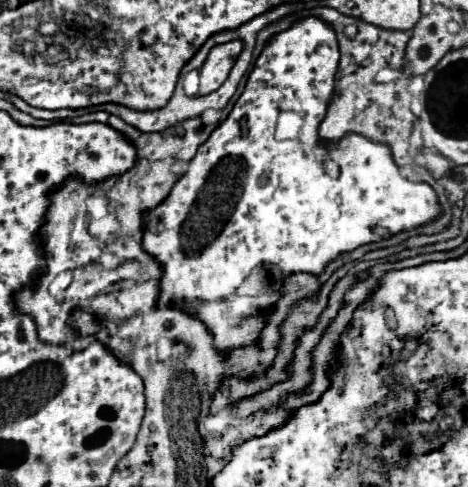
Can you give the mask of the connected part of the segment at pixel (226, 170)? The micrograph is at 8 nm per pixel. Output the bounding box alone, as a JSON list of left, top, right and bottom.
[142,17,440,349]

